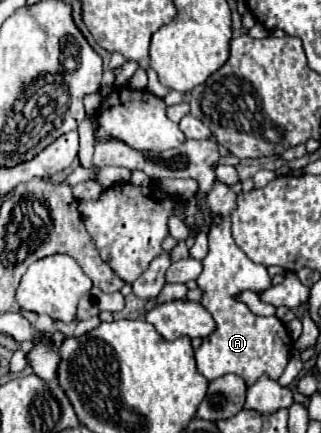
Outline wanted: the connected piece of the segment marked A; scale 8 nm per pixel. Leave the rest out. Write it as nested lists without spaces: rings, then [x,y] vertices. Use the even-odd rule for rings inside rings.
[[[217,180],[213,182],[211,192],[205,196],[207,218],[211,220],[207,234],[209,254],[201,260],[203,270],[197,278],[197,284],[205,292],[201,304],[215,318],[217,330],[205,338],[205,344],[199,346],[199,350],[195,350],[195,360],[197,360],[197,370],[207,380],[215,380],[225,372],[233,372],[245,378],[247,384],[251,386],[261,374],[269,374],[273,380],[281,376],[281,372],[287,366],[287,360],[291,358],[293,340],[281,320],[257,316],[243,302],[235,300],[237,294],[249,290],[251,286],[271,284],[271,276],[267,274],[267,268],[251,262],[239,250],[239,246],[235,246],[235,240],[231,238],[231,210],[235,210],[235,198],[237,198],[235,192]],[[213,218],[221,218],[221,222],[213,222]]]

